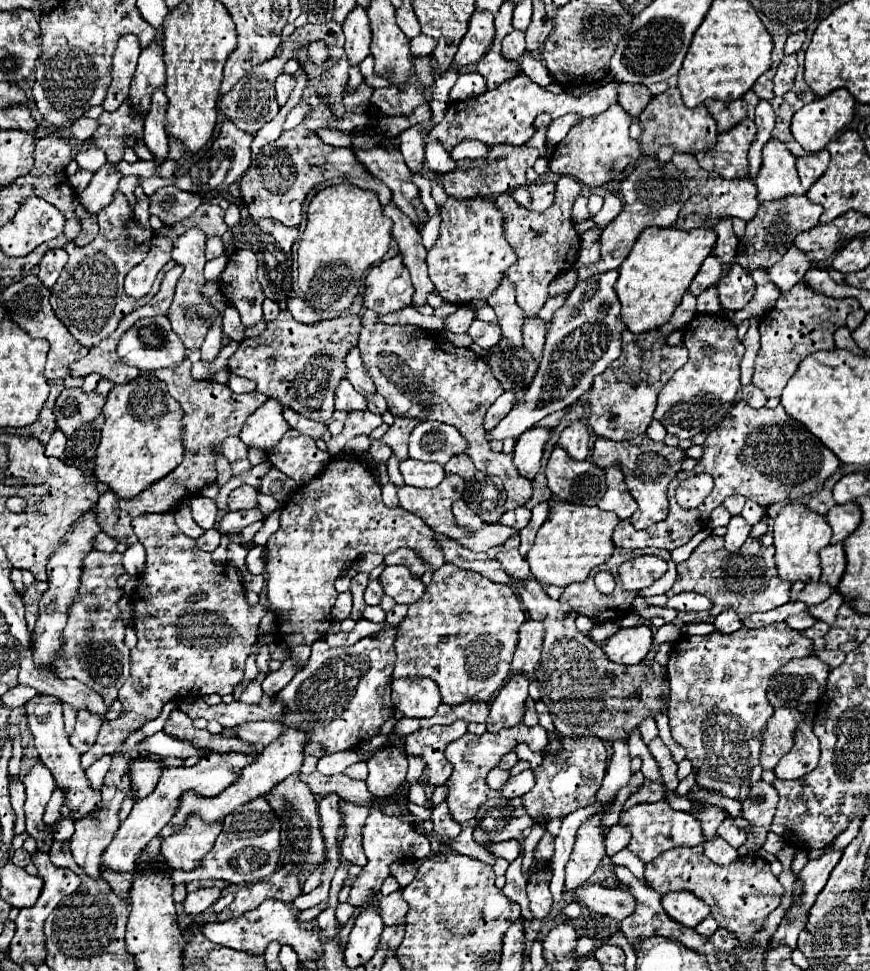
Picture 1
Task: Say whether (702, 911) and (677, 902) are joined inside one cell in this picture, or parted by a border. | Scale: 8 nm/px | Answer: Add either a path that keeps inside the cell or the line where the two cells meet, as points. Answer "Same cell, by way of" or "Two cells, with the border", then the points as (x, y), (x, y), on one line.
Same cell, by way of (691, 903)

